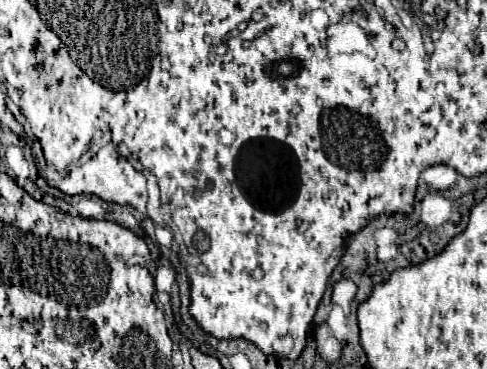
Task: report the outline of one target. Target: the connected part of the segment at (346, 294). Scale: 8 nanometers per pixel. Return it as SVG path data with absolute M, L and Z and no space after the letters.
M340 280L333 288L331 300L334 304L340 304L344 308L344 312L348 314L350 312L350 304L356 296L356 284L352 280Z

